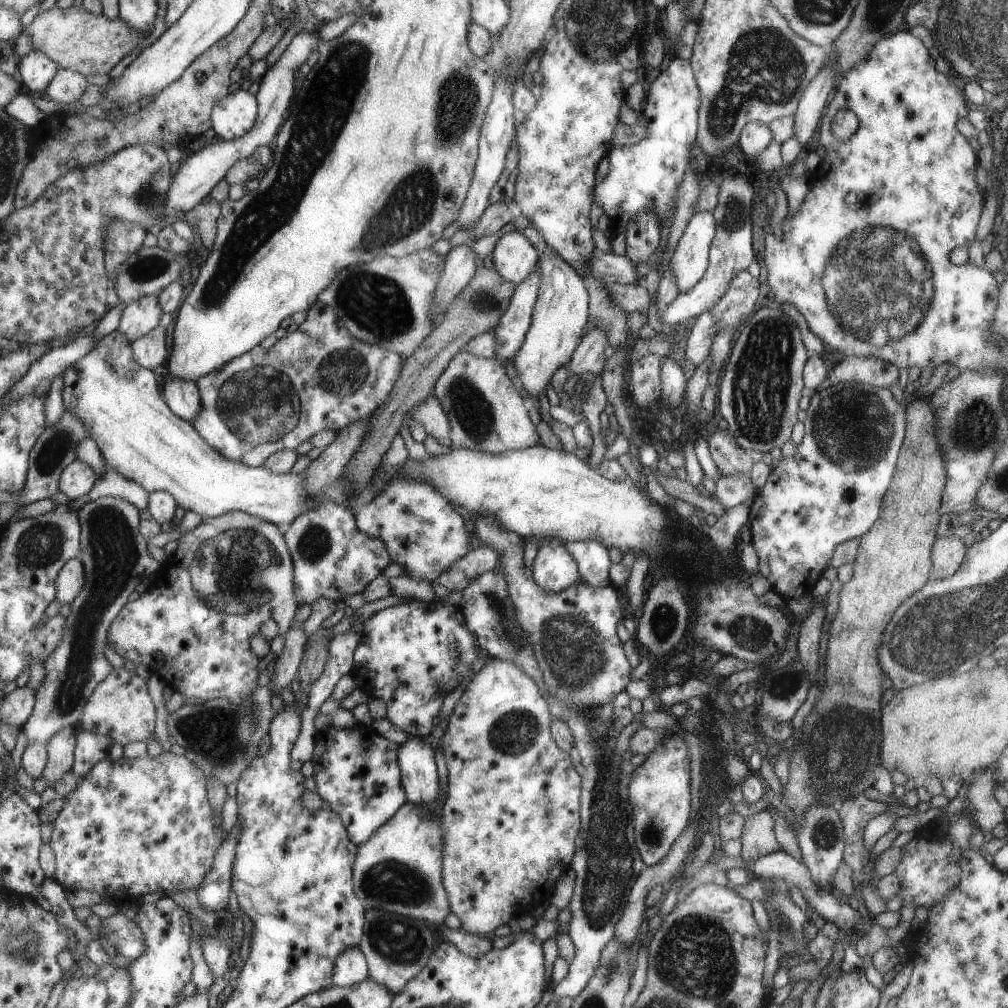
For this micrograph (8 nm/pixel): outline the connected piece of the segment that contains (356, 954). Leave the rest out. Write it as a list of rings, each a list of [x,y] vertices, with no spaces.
[[[351,947],[339,954],[333,973],[334,984],[340,987],[351,986],[370,976],[367,957],[361,947]]]

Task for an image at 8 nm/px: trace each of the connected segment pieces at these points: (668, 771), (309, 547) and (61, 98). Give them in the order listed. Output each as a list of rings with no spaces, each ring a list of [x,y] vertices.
[[[676,733],[663,737],[645,756],[643,763],[633,769],[629,775],[628,794],[629,804],[632,812],[632,827],[634,830],[634,841],[639,851],[643,864],[648,867],[661,861],[670,850],[670,846],[683,832],[687,818],[691,814],[691,794],[689,793],[689,754],[685,747],[685,740]]]
[[[327,503],[308,510],[285,527],[286,541],[294,558],[295,594],[299,604],[313,604],[317,598],[328,598],[334,603],[352,594],[362,593],[389,563],[393,562],[387,545],[378,538],[359,530],[358,518],[349,507]]]
[[[60,68],[53,81],[45,90],[45,95],[59,104],[73,104],[85,94],[89,82],[83,73]]]

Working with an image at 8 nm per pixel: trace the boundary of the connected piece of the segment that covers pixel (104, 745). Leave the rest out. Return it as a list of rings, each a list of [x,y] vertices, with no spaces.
[[[78,726],[78,743],[73,772],[82,778],[103,759],[117,760],[123,756],[123,745],[111,737]]]

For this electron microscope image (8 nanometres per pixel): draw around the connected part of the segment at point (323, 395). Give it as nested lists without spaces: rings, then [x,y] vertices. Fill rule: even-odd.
[[[317,301],[308,311],[306,319],[298,326],[298,329],[292,333],[286,334],[282,339],[269,349],[257,345],[249,352],[231,359],[221,369],[214,370],[208,375],[197,380],[198,387],[202,394],[202,409],[194,420],[194,427],[198,433],[215,449],[217,449],[225,458],[246,464],[250,467],[263,467],[265,461],[279,451],[305,448],[312,436],[319,431],[342,430],[347,425],[361,419],[369,419],[371,415],[387,400],[387,397],[394,389],[395,383],[401,378],[404,368],[404,358],[396,352],[387,350],[379,345],[372,345],[365,341],[359,340],[355,335],[350,333],[342,318],[323,301]]]

